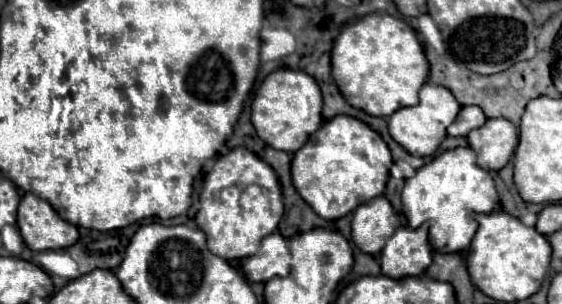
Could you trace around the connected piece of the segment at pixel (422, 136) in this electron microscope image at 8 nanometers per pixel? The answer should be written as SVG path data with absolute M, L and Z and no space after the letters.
M426 82L420 88L420 102L416 106L410 106L410 108L406 106L406 108L396 110L390 116L388 130L390 130L390 136L412 156L430 156L446 138L446 128L456 120L458 112L460 112L460 104L448 88Z

